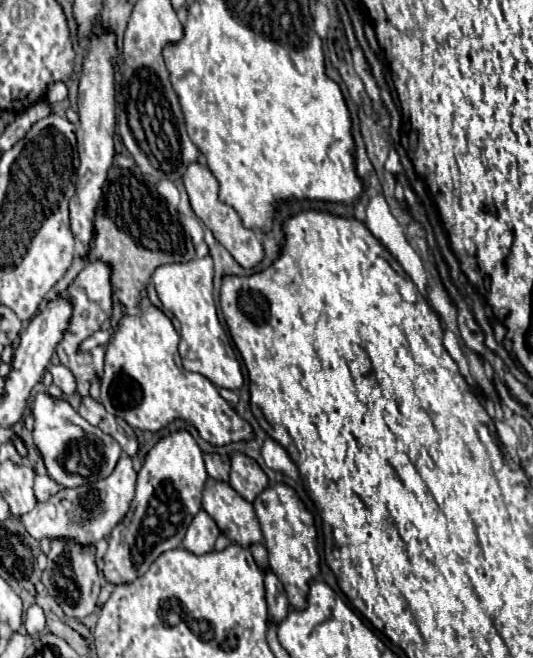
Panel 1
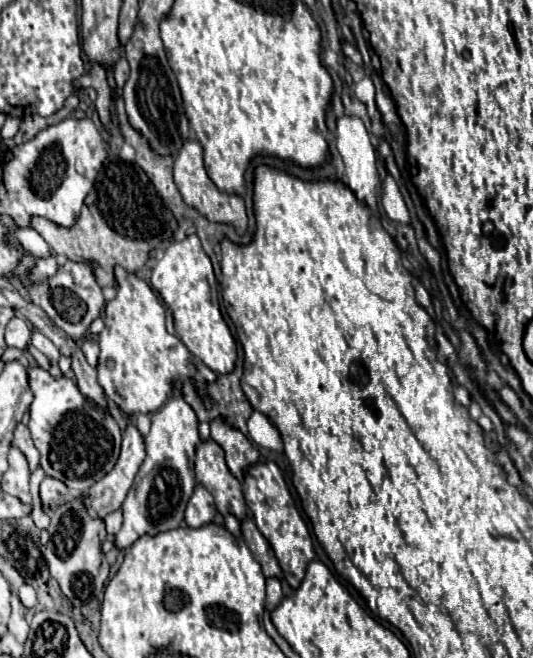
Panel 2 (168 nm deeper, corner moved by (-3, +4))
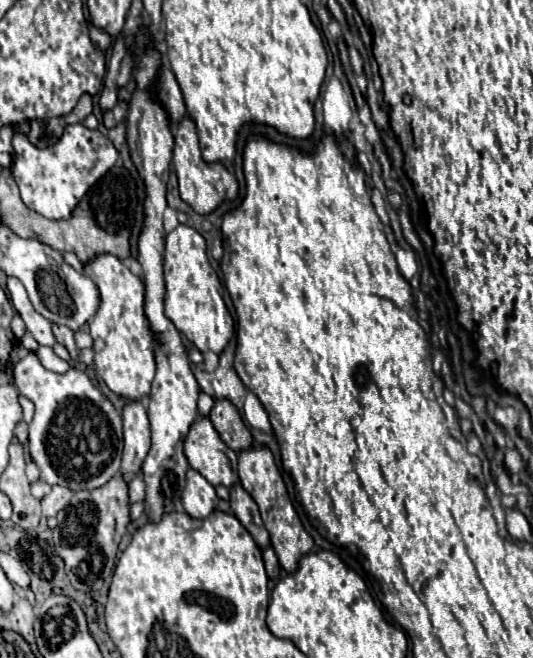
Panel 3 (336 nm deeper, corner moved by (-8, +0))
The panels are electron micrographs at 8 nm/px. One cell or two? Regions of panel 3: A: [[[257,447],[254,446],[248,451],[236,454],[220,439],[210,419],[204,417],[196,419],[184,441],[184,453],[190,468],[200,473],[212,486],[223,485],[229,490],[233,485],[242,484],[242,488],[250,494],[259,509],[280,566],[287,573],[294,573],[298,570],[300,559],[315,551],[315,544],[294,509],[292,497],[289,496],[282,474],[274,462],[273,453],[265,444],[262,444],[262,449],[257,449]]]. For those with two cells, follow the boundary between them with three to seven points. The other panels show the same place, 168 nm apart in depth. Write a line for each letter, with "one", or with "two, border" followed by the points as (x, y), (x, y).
A: two, border (237, 454), (237, 469), (239, 483)

